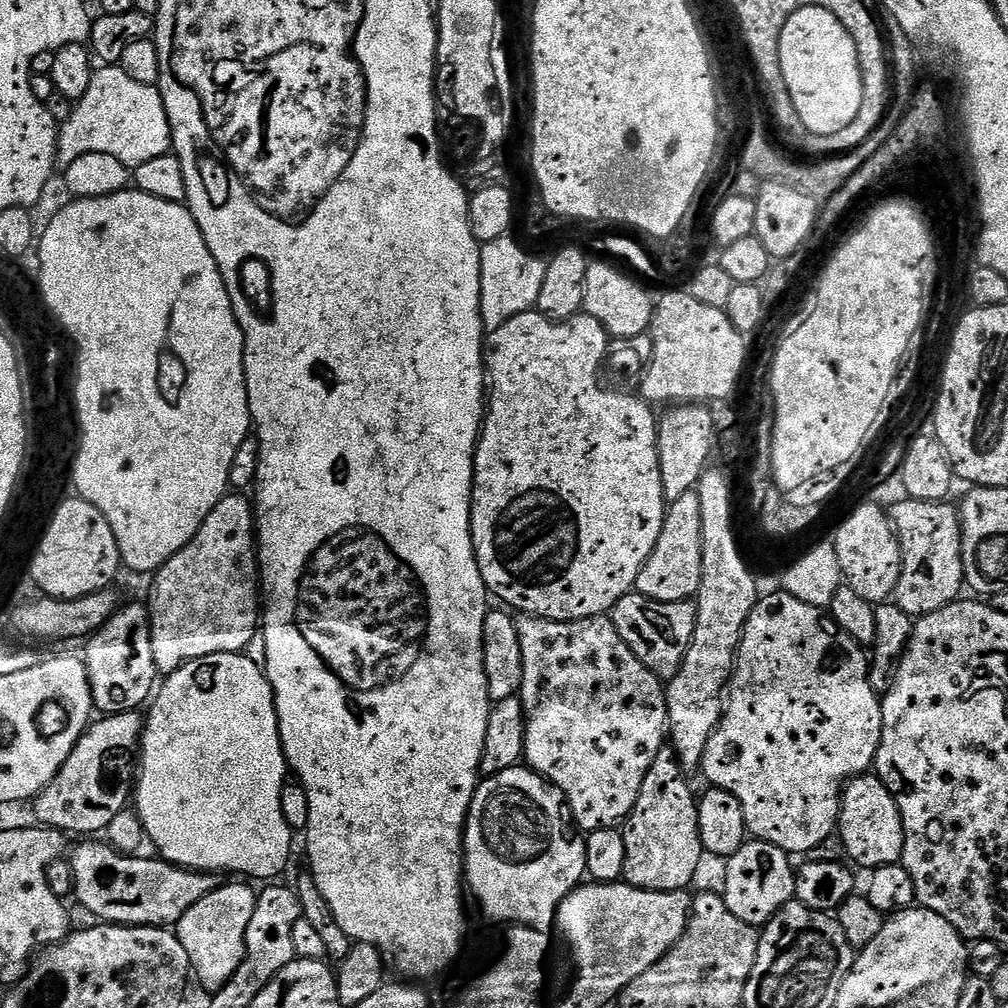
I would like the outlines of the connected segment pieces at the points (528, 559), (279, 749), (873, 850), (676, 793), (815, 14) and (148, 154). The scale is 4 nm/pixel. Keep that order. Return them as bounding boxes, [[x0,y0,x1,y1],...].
[[472,310,666,620],[134,652,294,881],[838,774,904,870],[622,747,706,892],[778,6,864,138],[56,66,172,170]]

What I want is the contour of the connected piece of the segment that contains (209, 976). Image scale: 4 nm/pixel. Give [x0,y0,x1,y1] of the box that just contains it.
[174,883,258,994]

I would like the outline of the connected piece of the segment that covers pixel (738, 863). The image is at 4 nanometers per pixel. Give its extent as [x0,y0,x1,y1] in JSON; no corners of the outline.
[722,838,796,926]

